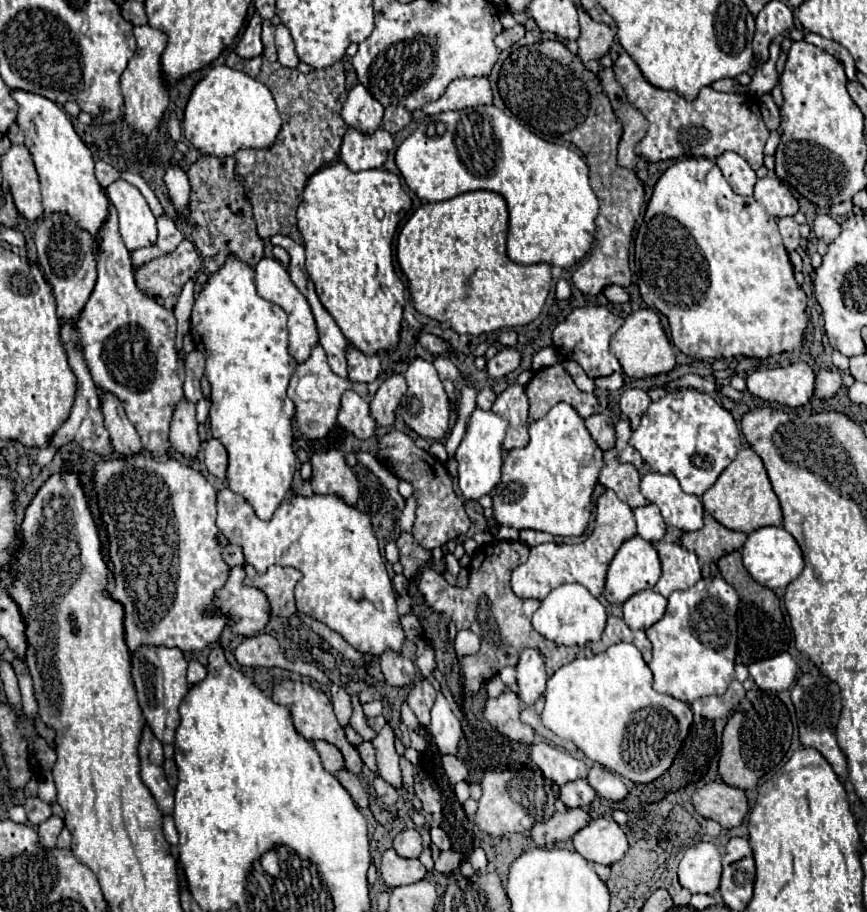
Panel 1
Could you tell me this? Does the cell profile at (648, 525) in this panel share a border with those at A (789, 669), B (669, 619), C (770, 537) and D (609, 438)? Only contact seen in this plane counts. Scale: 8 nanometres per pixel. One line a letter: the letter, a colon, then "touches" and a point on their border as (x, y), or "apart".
A: apart
B: apart
C: apart
D: apart

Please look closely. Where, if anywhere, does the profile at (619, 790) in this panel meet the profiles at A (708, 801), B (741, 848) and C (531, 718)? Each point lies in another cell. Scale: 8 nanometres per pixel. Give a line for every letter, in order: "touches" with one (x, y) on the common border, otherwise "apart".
A: apart
B: apart
C: apart

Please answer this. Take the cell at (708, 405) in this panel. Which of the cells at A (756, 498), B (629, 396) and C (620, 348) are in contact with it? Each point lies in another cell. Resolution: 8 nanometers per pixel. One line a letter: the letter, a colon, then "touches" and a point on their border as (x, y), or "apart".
A: touches (721, 473)
B: touches (641, 416)
C: apart

